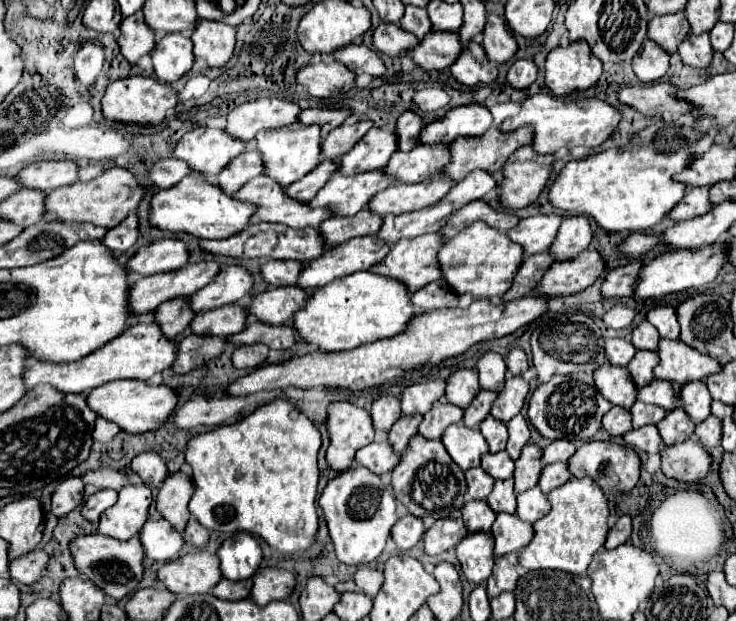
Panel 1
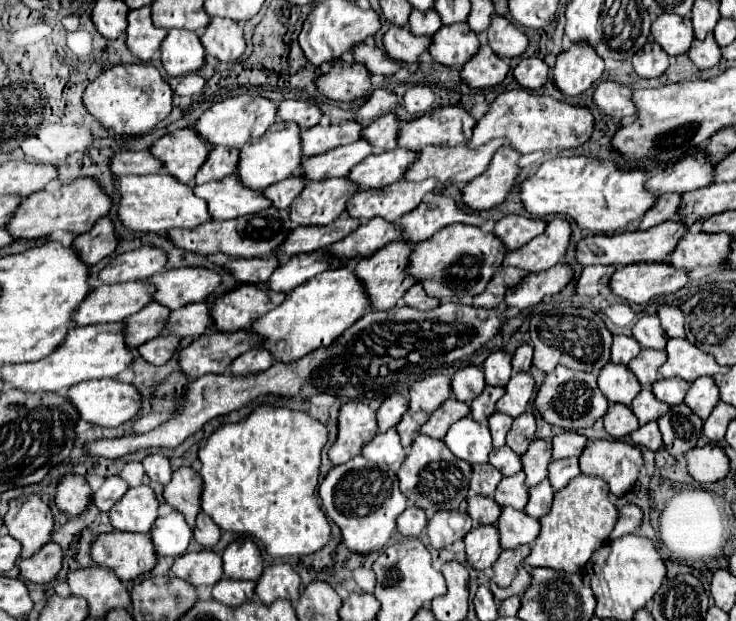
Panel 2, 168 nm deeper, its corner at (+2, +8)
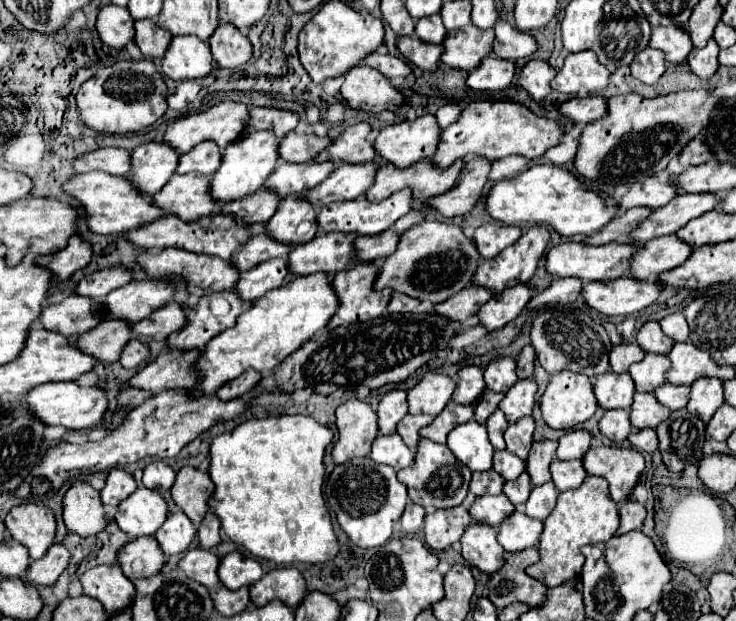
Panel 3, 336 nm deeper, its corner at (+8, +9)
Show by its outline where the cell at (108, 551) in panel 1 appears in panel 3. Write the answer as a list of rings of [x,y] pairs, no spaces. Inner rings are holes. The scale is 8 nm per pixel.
[[[141,537],[129,541],[119,549],[119,565],[123,573],[135,581],[139,577],[153,577],[165,565],[165,553],[155,537]]]

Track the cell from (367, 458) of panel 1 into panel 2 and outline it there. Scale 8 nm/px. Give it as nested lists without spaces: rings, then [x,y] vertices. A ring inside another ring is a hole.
[[[395,428],[383,432],[383,434],[377,434],[371,442],[367,442],[361,450],[361,456],[367,458],[369,462],[375,462],[375,464],[395,464],[395,462],[403,462],[405,458],[405,450],[399,442],[399,434]]]

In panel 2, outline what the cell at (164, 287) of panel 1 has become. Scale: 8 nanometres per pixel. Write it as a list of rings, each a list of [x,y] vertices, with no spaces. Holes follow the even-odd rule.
[[[125,282],[123,286],[97,286],[91,296],[77,308],[73,320],[77,326],[99,322],[121,322],[137,314],[153,300],[155,286],[151,282]]]

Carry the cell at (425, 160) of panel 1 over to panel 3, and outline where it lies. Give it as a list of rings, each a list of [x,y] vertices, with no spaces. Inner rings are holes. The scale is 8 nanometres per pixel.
[[[377,161],[349,165],[341,163],[325,181],[307,189],[303,197],[315,207],[321,209],[333,201],[353,201],[355,197],[365,195],[365,191],[373,185],[377,173]]]

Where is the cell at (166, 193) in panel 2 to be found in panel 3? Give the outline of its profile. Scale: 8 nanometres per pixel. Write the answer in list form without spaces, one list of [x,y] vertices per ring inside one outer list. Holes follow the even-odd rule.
[[[87,171],[87,173],[73,173],[65,185],[61,187],[67,195],[71,195],[87,213],[87,229],[99,235],[119,235],[135,229],[137,225],[145,225],[161,215],[163,209],[153,207],[147,197],[137,193],[125,177],[113,177],[103,171]]]

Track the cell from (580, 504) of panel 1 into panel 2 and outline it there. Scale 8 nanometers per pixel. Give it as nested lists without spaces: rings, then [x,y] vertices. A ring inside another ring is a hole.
[[[579,474],[563,490],[555,492],[551,510],[539,522],[541,532],[531,544],[531,554],[523,560],[523,564],[575,574],[581,572],[591,554],[609,540],[609,534],[617,522],[617,508],[611,502],[607,484],[601,478]]]

